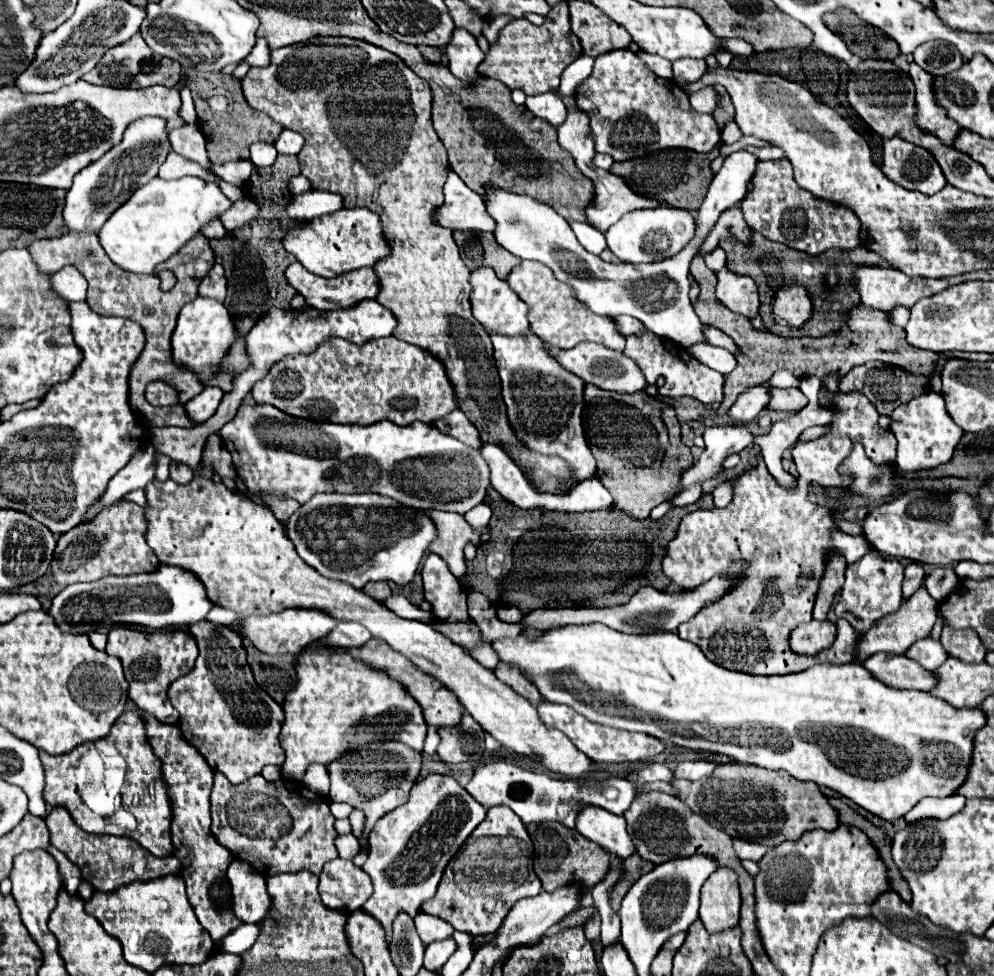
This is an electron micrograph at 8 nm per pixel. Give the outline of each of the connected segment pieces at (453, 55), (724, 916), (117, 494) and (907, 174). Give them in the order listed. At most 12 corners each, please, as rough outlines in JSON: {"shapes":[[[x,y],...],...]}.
{"shapes":[[[454,29],[446,45],[452,75],[468,85],[484,61],[476,39]],[[716,869],[702,885],[700,919],[708,933],[740,921],[734,871]],[[152,445],[110,479],[82,523],[154,479]],[[884,139],[882,171],[904,189],[934,195],[946,177],[930,151]]]}

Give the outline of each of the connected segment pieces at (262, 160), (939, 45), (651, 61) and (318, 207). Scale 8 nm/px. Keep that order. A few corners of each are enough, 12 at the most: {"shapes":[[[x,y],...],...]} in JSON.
{"shapes":[[[254,143],[250,161],[270,167],[276,155],[274,145]],[[926,41],[914,61],[932,75],[960,69],[962,55],[952,43]],[[638,51],[656,75],[672,79],[672,63],[658,57]],[[314,189],[296,195],[286,213],[308,221],[342,209],[340,195]]]}

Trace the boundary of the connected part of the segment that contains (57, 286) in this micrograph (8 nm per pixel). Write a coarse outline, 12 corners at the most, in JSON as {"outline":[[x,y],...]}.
{"outline":[[74,265],[52,275],[66,301],[84,301],[86,283]]}

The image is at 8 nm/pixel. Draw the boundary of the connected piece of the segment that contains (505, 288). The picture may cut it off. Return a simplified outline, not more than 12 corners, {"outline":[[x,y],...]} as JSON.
{"outline":[[492,267],[470,275],[472,311],[488,335],[528,333],[528,307]]}

